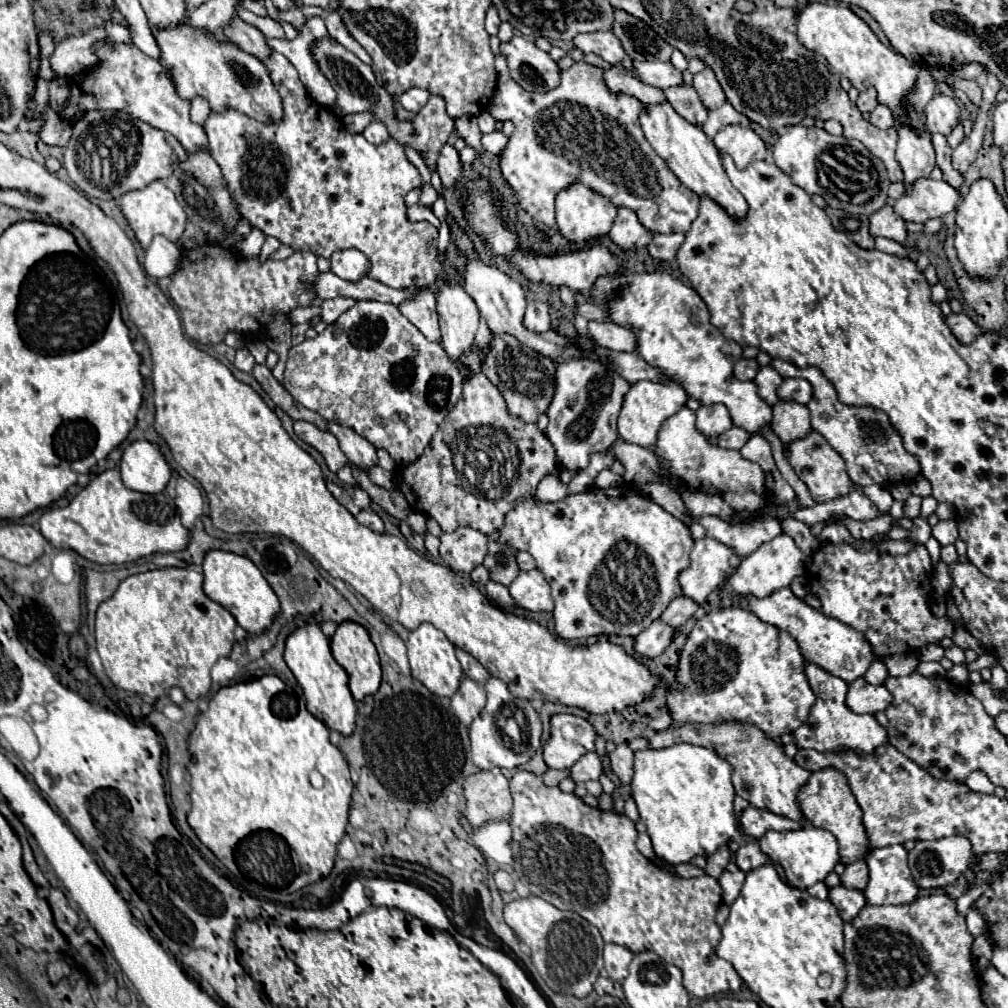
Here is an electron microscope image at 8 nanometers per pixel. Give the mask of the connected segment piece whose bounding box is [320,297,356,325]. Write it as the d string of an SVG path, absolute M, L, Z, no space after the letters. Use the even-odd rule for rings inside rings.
M334 297L334 299L326 299L320 305L320 317L324 323L334 323L334 319L338 319L338 315L342 315L342 311L350 309L356 301L354 299L346 299L346 297Z

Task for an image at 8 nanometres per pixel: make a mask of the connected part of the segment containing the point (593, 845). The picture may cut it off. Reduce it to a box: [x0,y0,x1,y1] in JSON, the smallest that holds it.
[510,771,740,999]

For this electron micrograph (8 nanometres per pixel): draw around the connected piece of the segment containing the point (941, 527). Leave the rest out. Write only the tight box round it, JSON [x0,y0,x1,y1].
[932,519,958,545]

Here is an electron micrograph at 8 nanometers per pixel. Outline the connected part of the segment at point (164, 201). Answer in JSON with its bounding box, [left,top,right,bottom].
[120,181,188,249]

